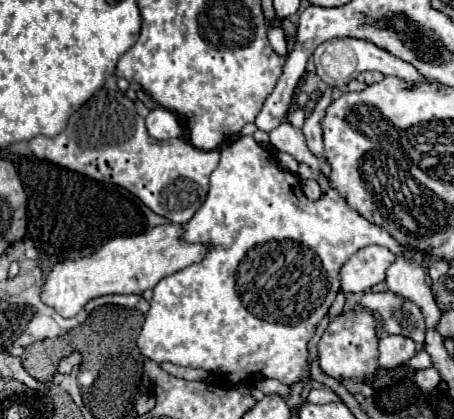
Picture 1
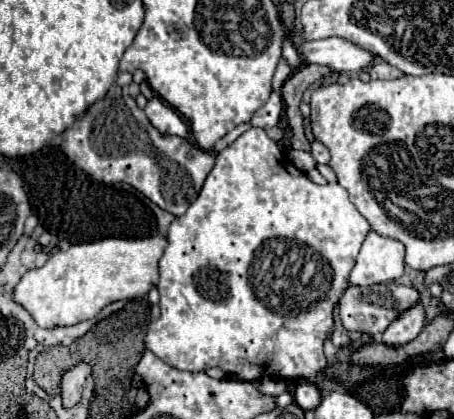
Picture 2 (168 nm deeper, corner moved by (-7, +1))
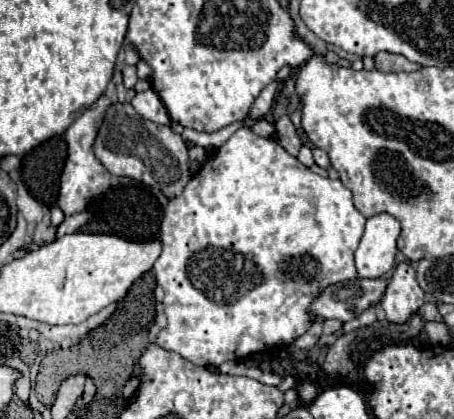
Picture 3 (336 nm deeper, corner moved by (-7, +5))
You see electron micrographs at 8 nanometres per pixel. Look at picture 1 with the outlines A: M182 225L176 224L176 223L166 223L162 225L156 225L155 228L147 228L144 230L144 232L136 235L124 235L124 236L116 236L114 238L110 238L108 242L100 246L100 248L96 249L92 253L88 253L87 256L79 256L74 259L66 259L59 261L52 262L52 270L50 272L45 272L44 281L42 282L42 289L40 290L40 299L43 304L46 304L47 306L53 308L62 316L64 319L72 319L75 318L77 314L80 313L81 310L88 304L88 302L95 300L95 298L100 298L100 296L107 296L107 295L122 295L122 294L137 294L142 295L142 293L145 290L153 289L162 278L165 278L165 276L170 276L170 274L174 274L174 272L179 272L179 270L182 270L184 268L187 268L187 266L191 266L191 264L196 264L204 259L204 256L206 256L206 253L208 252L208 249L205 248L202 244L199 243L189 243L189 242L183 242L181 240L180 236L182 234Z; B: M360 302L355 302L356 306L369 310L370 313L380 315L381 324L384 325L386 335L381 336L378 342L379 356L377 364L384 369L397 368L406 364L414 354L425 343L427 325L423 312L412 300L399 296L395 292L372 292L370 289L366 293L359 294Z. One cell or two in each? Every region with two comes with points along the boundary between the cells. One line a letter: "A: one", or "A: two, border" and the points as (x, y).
A: one
B: two, border (386, 334), (405, 335), (410, 337), (419, 346)

